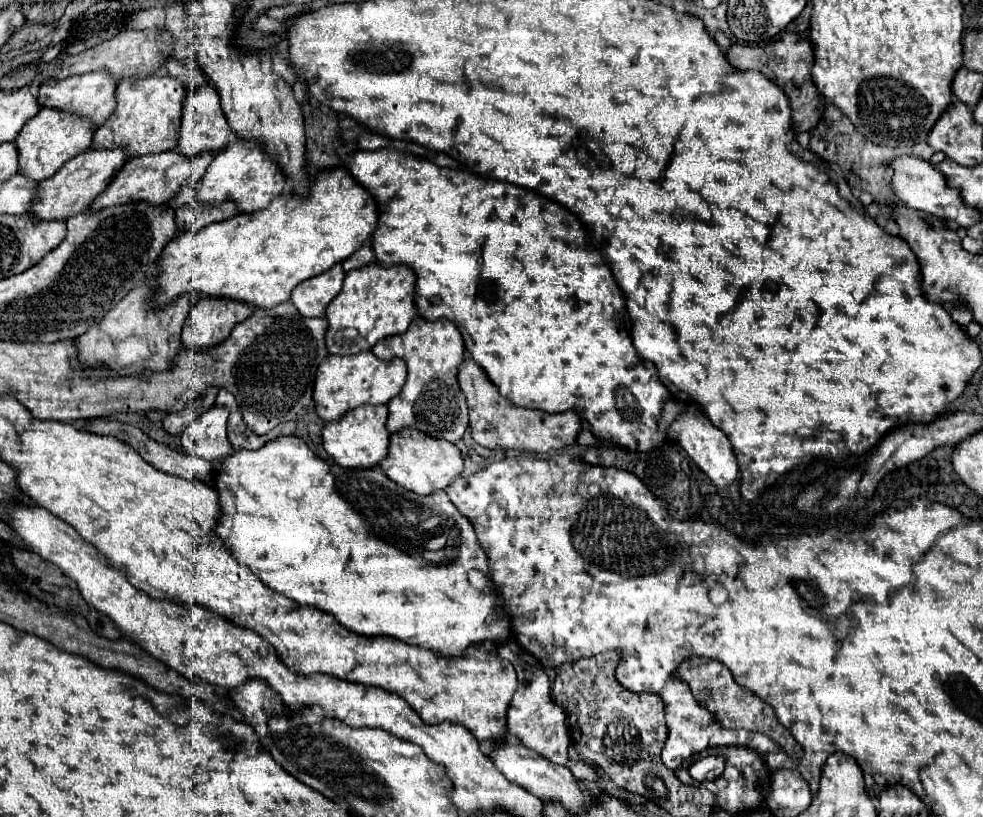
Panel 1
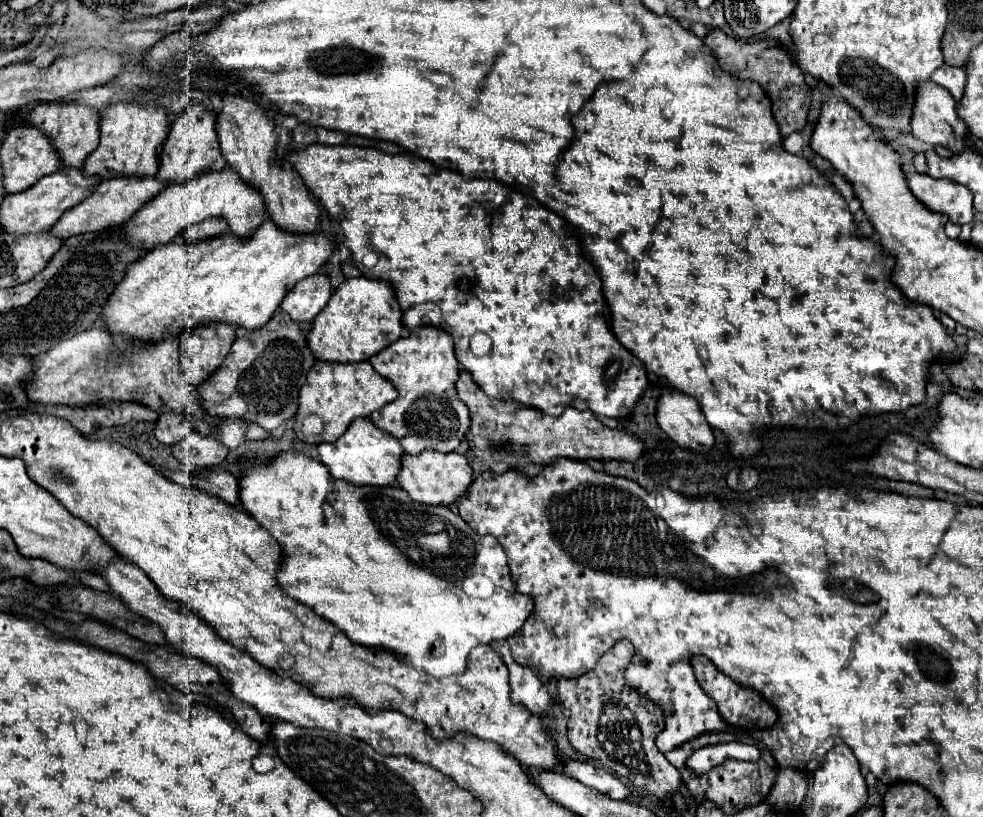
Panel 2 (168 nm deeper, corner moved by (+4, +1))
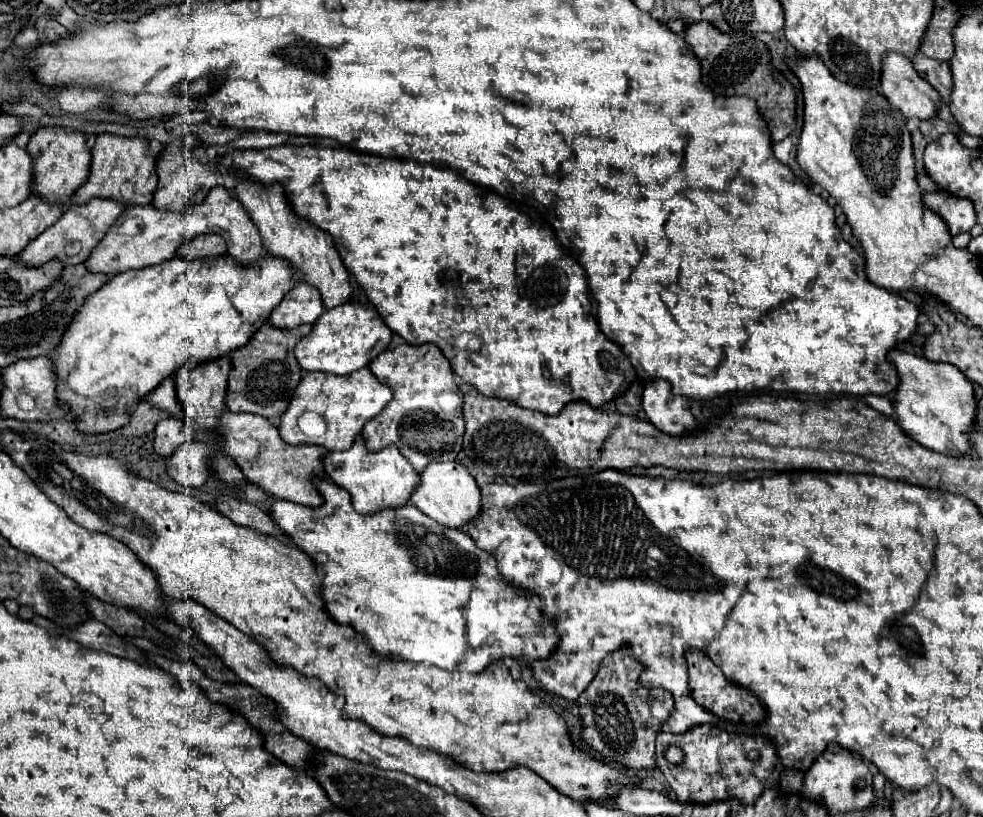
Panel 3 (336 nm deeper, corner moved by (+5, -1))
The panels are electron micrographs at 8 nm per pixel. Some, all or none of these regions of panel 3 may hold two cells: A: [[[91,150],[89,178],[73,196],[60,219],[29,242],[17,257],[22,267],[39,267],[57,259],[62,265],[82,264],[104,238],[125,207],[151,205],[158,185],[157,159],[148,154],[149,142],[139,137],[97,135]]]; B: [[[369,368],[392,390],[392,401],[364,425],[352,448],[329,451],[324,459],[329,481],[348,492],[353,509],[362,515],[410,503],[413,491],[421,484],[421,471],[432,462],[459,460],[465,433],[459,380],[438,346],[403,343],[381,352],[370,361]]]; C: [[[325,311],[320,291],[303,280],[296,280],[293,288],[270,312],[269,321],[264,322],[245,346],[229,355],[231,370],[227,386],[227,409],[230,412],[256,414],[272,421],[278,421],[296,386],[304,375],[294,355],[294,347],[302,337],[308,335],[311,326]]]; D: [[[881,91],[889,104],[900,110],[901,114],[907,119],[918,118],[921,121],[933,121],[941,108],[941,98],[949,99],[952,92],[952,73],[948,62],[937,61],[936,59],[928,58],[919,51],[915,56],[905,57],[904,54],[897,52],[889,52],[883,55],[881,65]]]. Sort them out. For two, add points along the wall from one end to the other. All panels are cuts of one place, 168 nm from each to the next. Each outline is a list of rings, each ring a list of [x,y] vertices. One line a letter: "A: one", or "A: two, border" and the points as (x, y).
A: two, border (72, 202), (83, 204), (93, 197), (101, 197), (115, 200), (124, 207)
B: two, border (361, 434), (364, 445), (372, 452), (392, 444), (419, 473)
C: two, border (268, 321), (275, 327), (281, 328), (291, 328), (300, 324), (308, 324), (310, 326)
D: two, border (911, 57), (910, 61), (915, 71), (941, 97)

